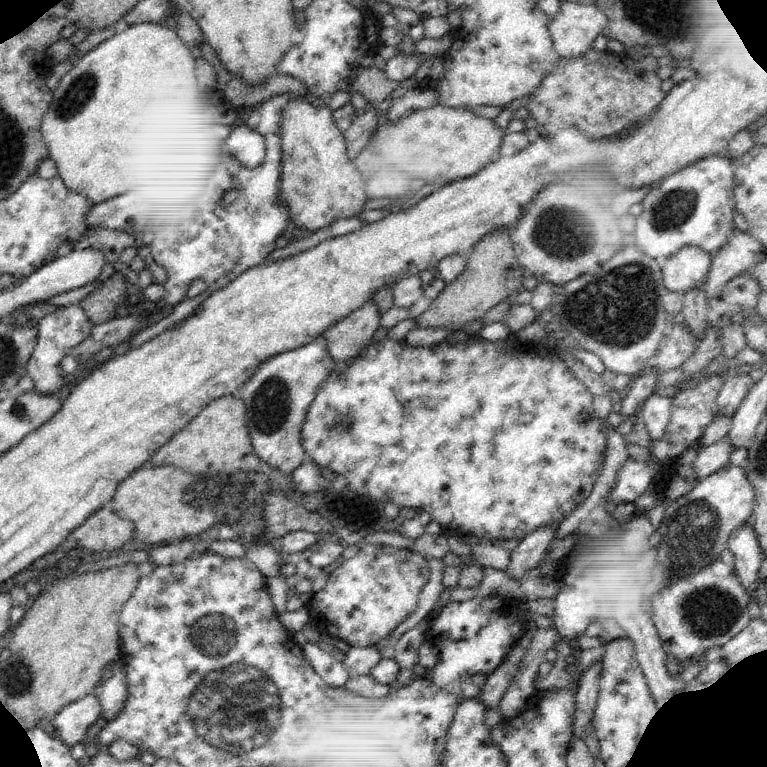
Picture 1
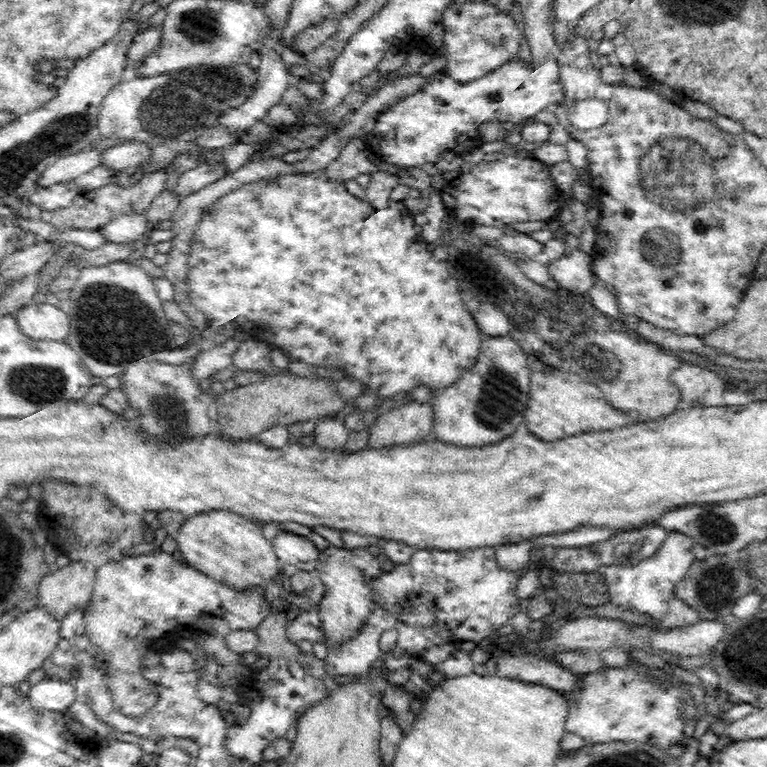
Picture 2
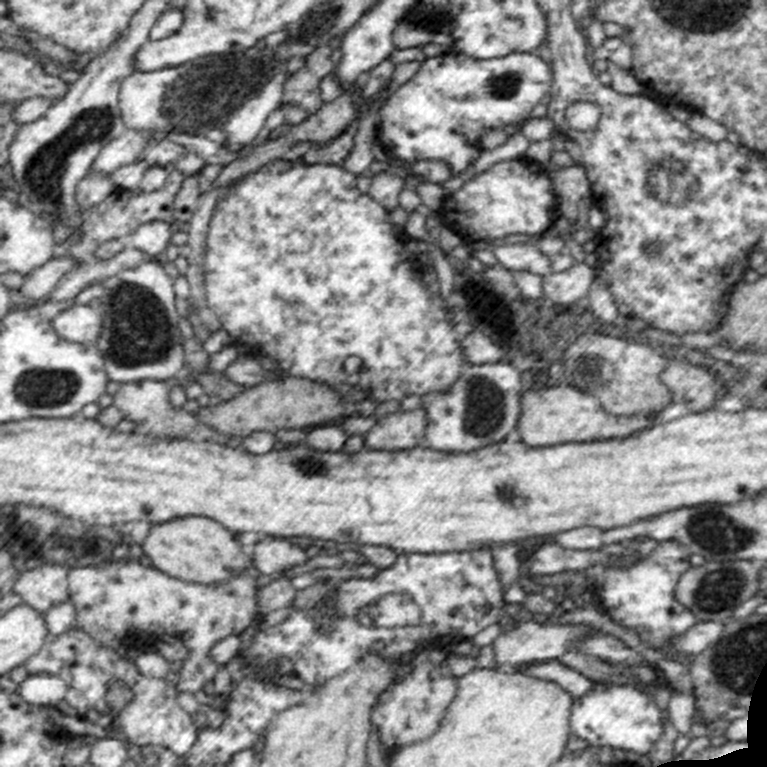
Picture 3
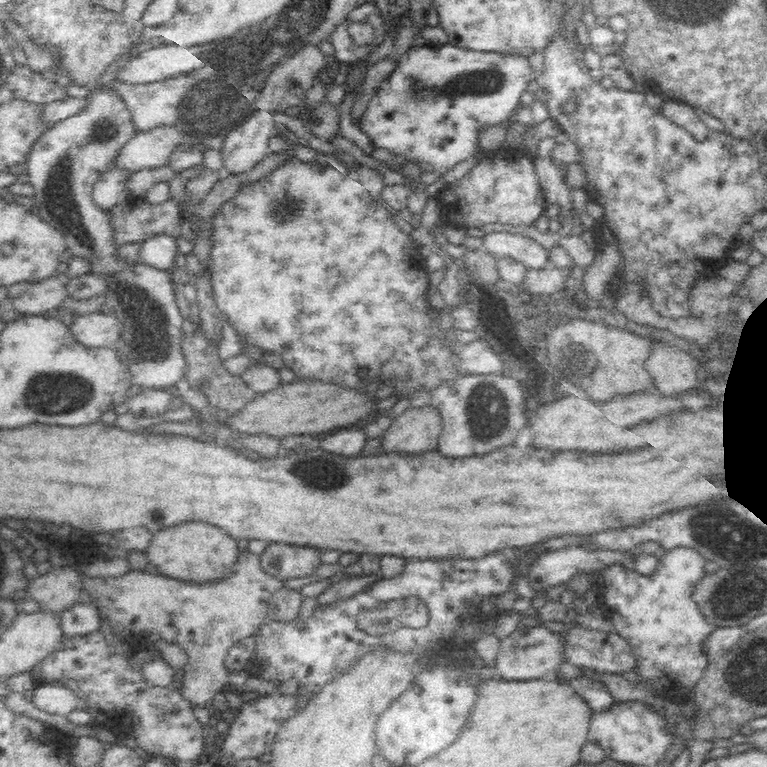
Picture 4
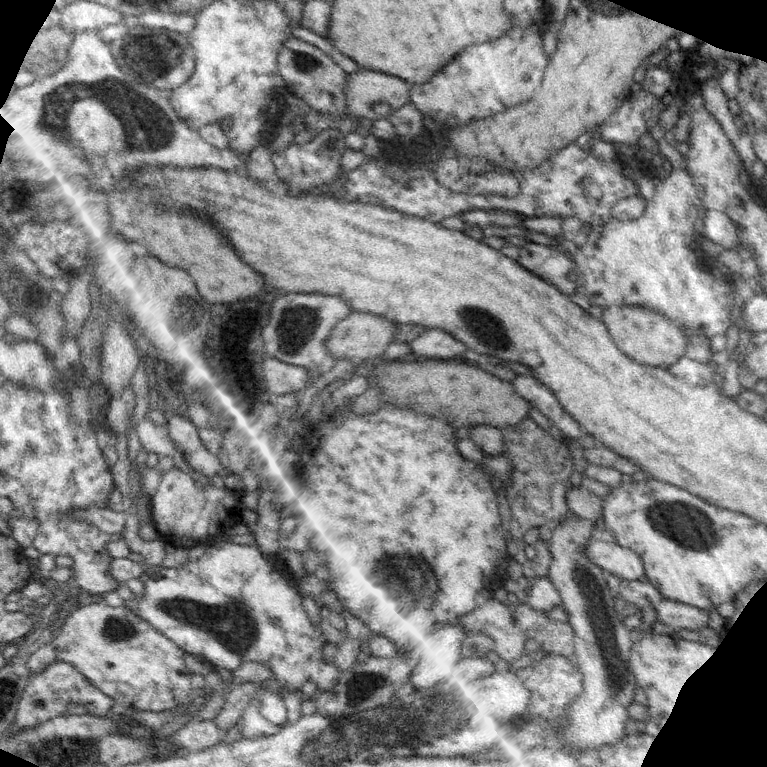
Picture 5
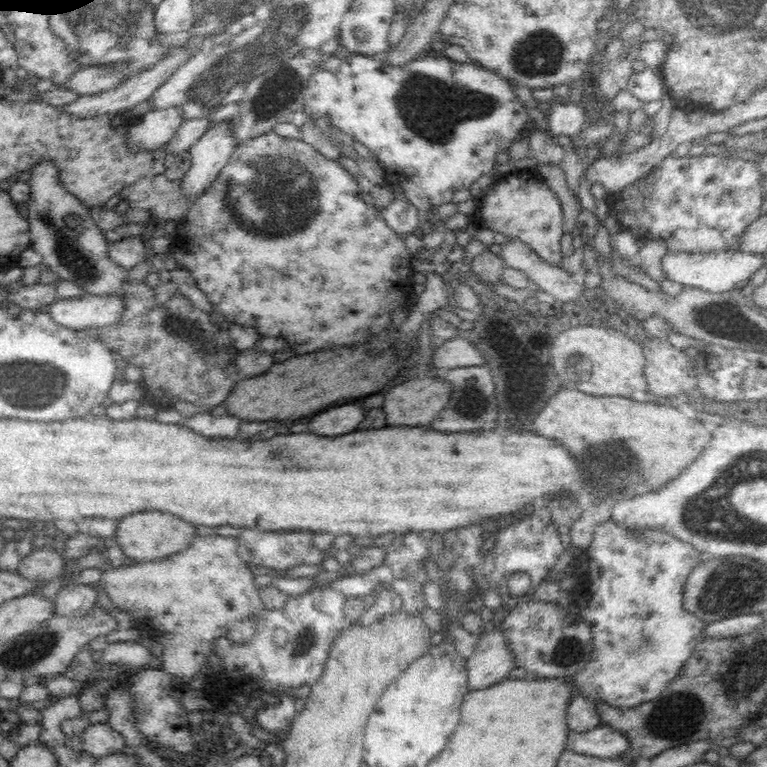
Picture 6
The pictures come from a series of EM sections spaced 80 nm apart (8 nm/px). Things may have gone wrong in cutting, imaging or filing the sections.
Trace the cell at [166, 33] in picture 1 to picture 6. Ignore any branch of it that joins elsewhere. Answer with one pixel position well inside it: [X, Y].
[504, 740]

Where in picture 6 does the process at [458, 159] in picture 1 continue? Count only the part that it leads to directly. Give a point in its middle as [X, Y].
[146, 537]

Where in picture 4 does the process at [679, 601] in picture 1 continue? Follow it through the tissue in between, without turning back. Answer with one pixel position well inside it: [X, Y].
[207, 12]

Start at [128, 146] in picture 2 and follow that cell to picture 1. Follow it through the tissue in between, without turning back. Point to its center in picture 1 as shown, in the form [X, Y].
[716, 455]

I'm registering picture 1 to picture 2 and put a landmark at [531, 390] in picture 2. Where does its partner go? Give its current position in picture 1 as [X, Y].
[250, 435]

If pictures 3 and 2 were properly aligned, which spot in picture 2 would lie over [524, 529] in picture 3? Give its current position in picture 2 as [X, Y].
[533, 525]

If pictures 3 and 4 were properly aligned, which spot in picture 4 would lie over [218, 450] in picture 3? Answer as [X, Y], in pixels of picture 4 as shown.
[229, 458]

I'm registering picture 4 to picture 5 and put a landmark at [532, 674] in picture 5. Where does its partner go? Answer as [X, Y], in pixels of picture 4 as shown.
[140, 174]

